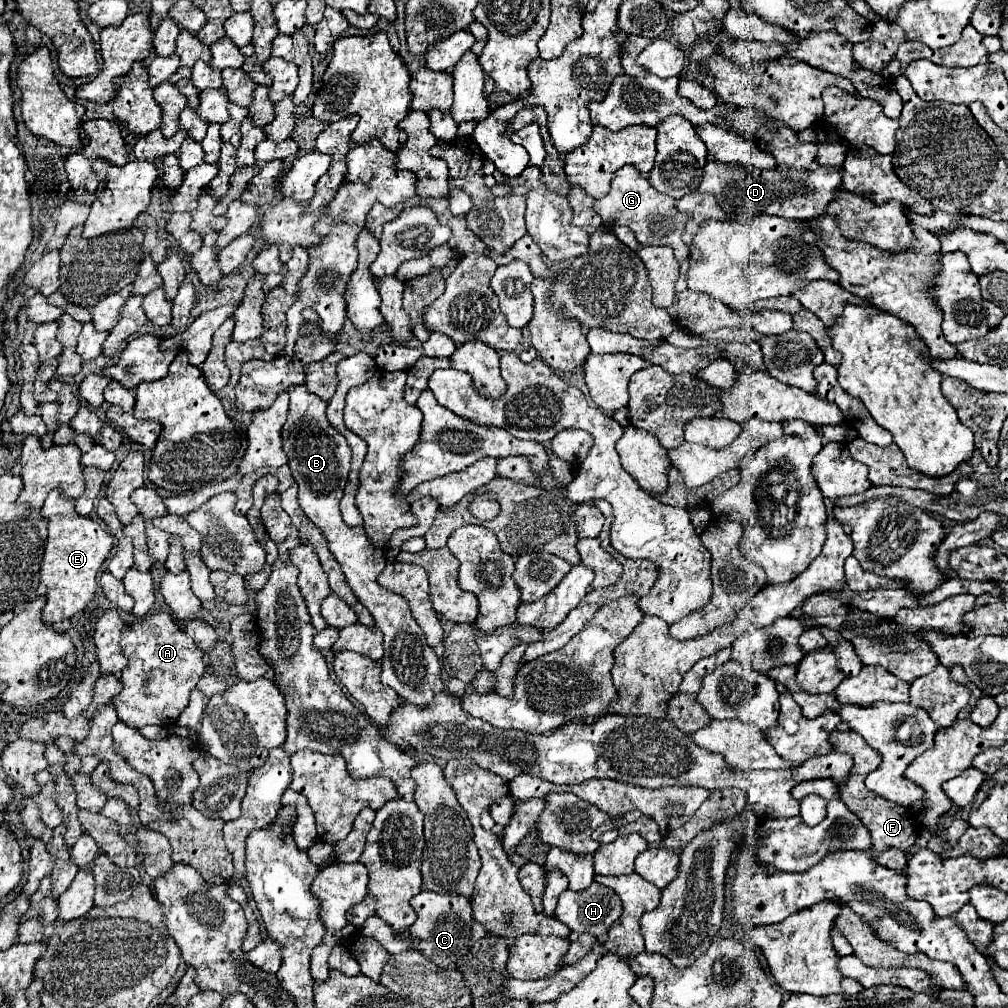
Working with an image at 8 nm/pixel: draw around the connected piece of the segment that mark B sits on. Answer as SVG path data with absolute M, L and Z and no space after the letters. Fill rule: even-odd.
M291 386L287 392L289 392L289 416L281 436L283 436L283 448L289 458L293 478L299 486L299 496L297 496L299 506L305 512L305 516L315 526L321 528L323 536L327 538L329 552L339 562L347 578L347 584L351 586L359 602L371 612L375 626L385 634L381 682L391 686L399 694L399 698L409 700L417 706L427 706L431 698L443 690L443 682L439 678L439 660L433 648L427 646L425 634L415 622L415 618L411 616L407 600L377 584L377 576L383 572L387 564L383 550L371 546L363 528L347 526L339 514L339 500L343 496L343 488L347 484L347 474L349 474L351 448L347 440L335 428L331 428L325 416L327 402L319 400L305 386Z

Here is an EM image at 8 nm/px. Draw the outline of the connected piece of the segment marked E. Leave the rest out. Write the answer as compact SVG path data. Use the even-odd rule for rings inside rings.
M59 490L49 492L41 518L47 520L49 536L45 544L45 554L41 562L41 582L47 586L47 604L43 608L43 622L57 624L65 618L81 612L97 590L97 574L107 554L113 548L113 538L91 518L83 518L75 512L75 502L63 496Z

